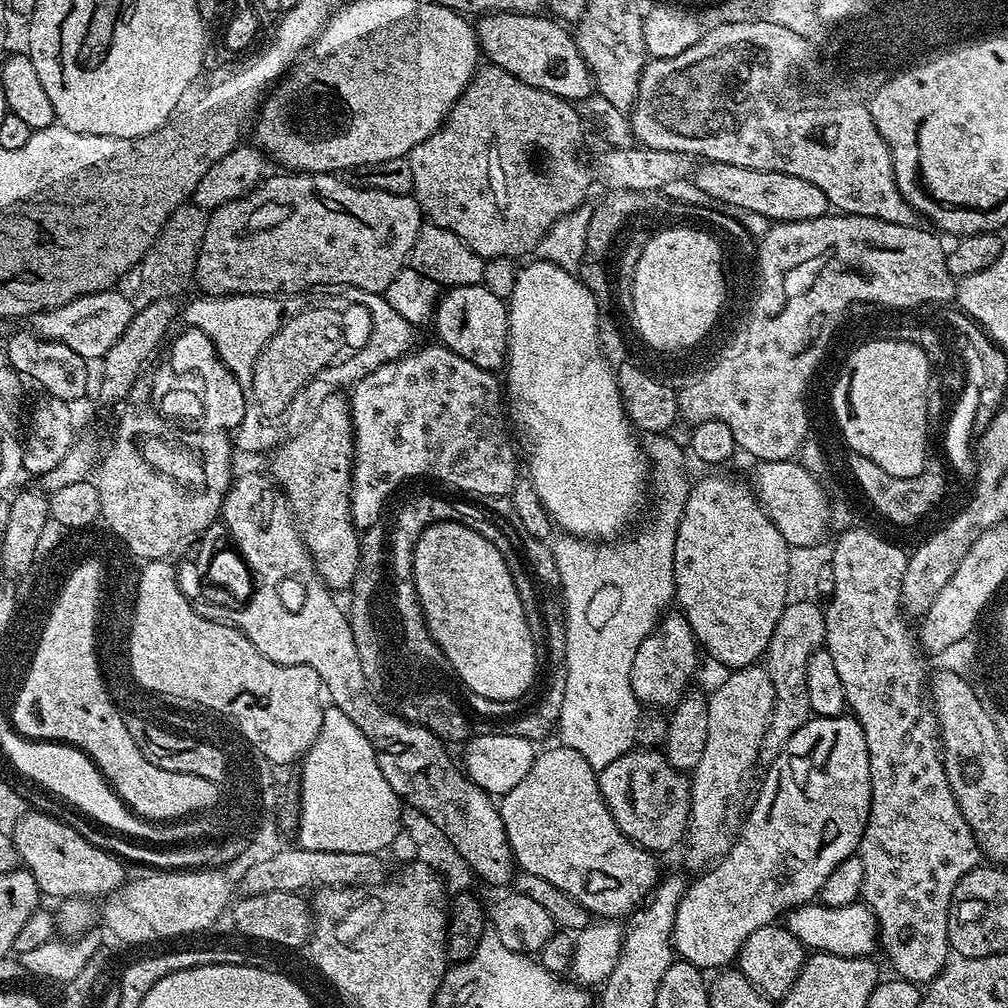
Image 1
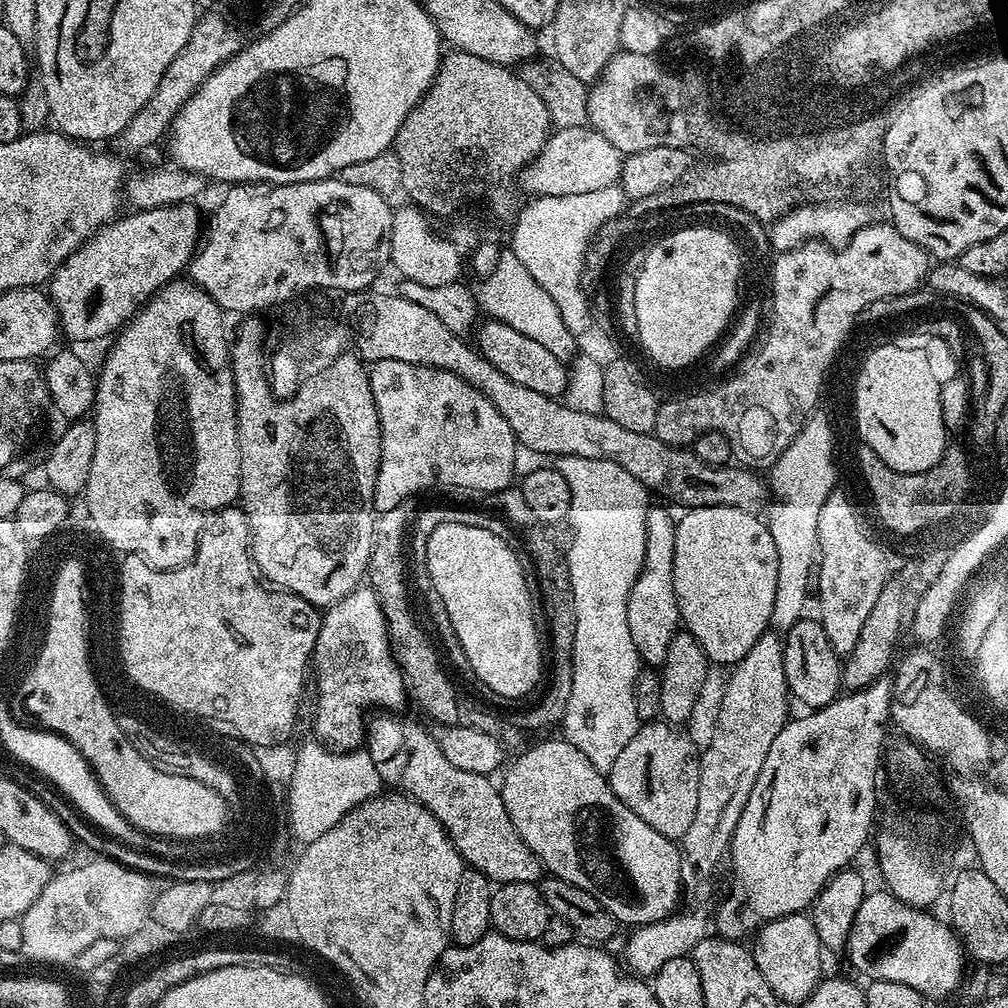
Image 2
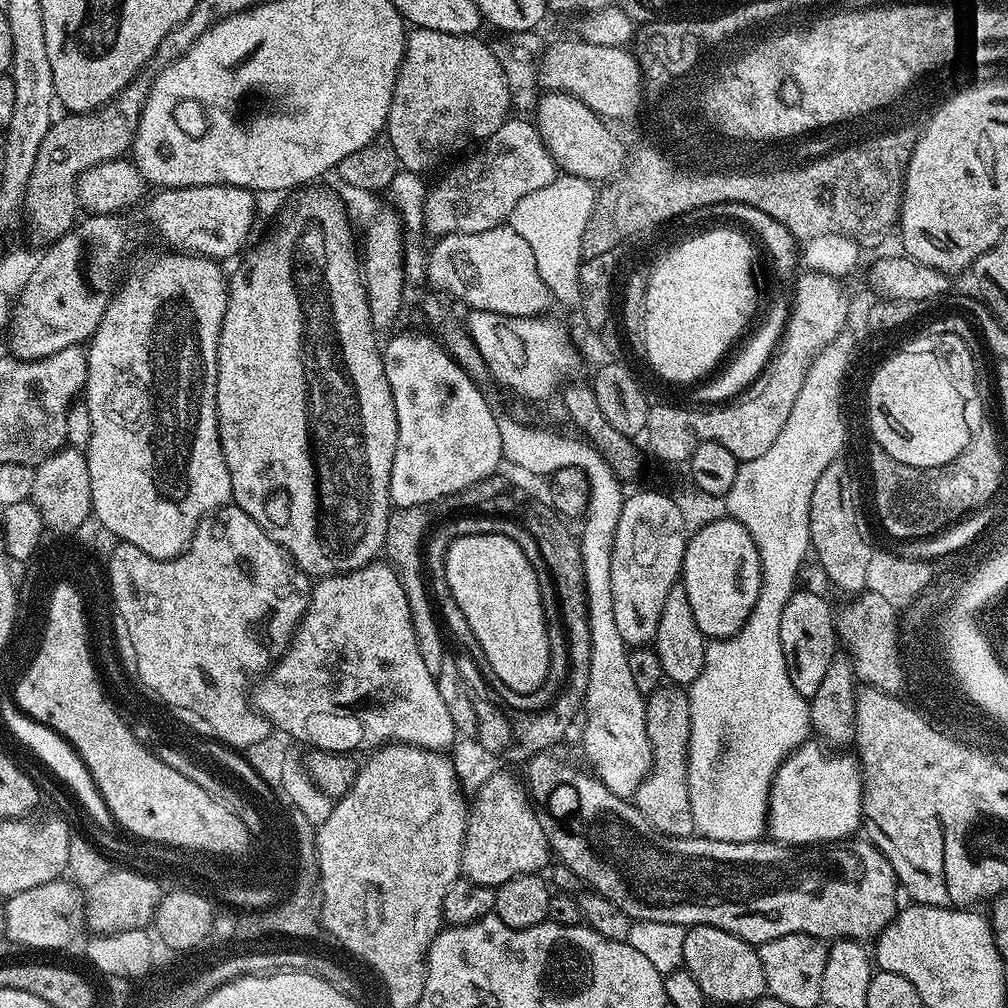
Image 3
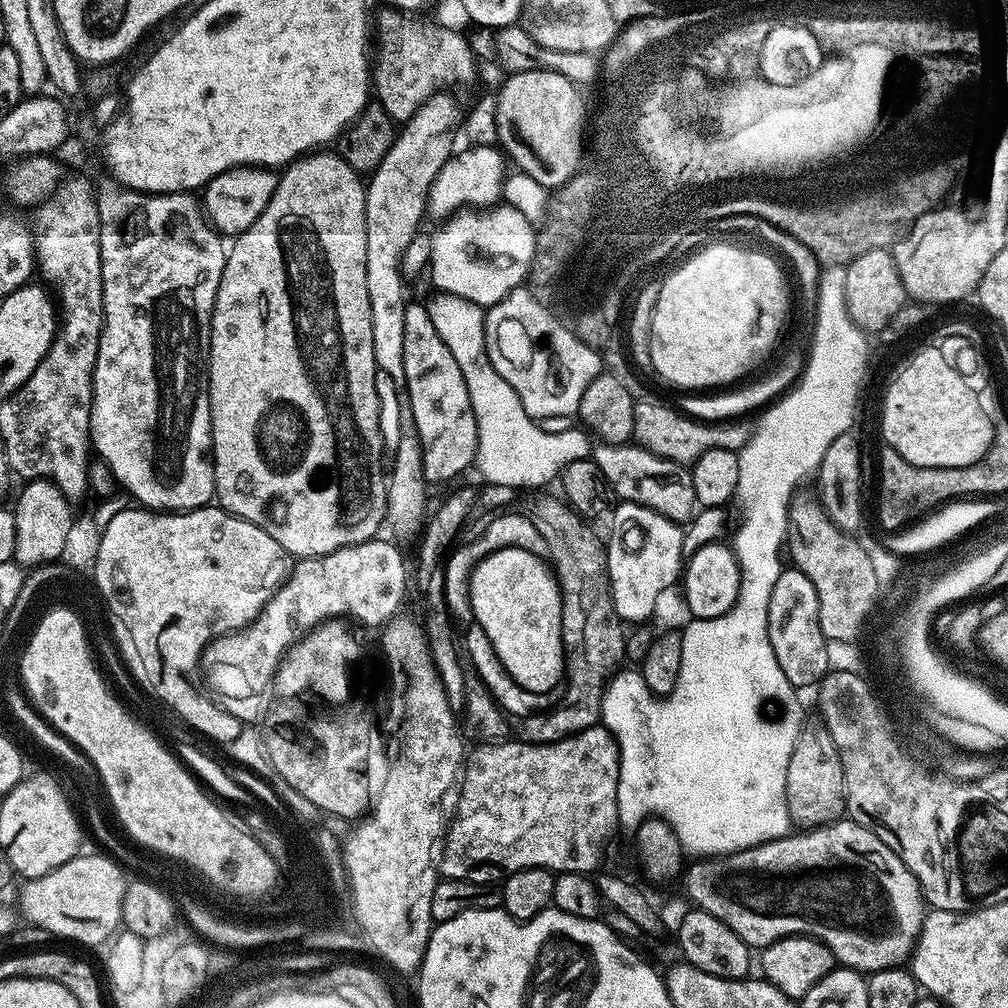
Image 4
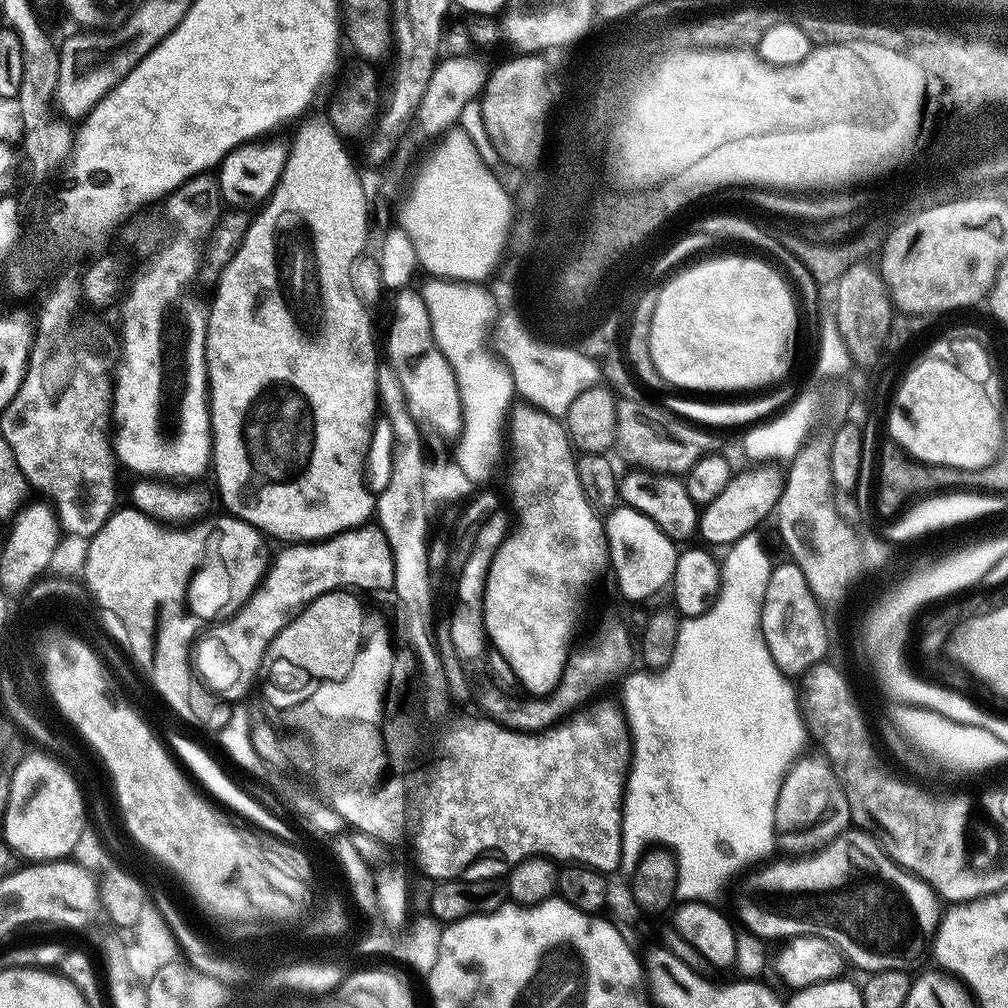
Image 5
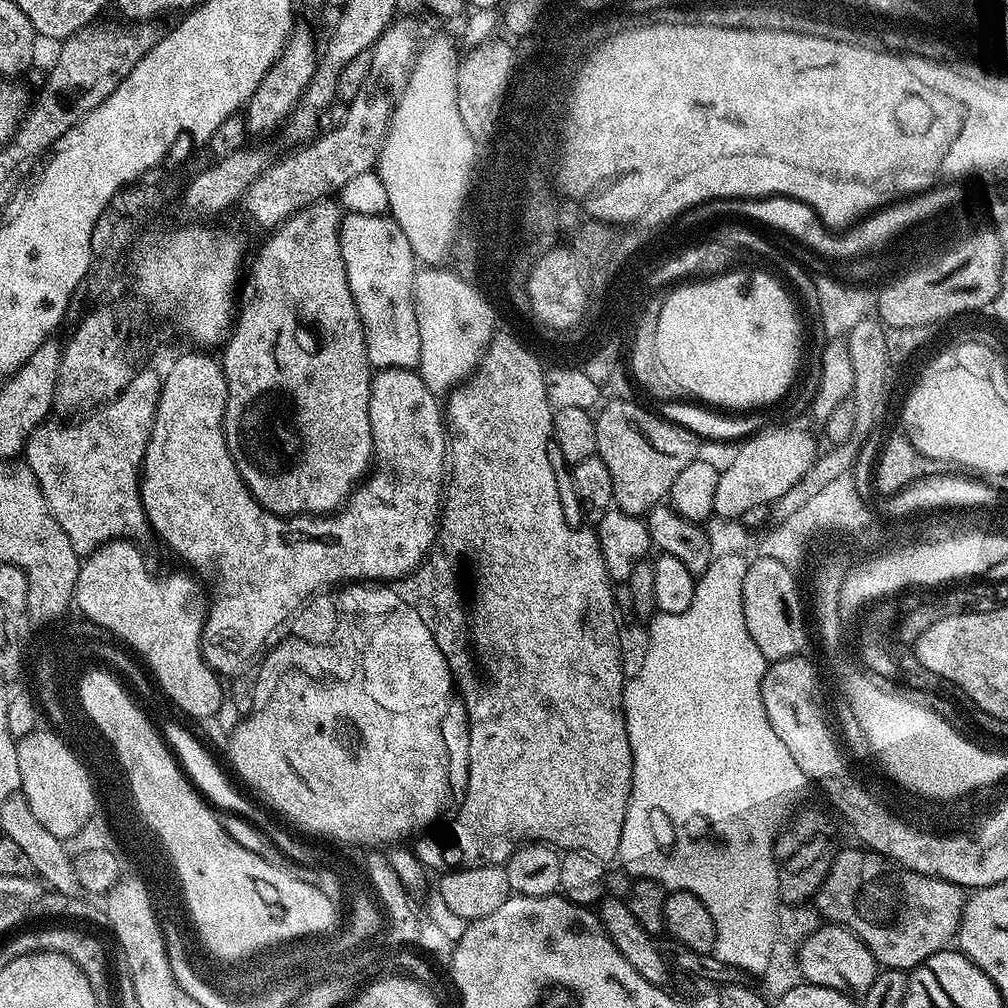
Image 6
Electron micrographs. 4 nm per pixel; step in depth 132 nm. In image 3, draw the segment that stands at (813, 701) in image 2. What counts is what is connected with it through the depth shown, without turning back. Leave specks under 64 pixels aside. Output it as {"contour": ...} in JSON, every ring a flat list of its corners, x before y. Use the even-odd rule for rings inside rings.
{"contour":[[793,592,786,610,782,610,780,637,782,654,786,654,786,666,790,682,794,682,794,690,805,698,818,694,818,685,822,683,822,678,826,678,826,670,830,670,830,662,838,654,834,608,832,612,831,606,816,592]]}

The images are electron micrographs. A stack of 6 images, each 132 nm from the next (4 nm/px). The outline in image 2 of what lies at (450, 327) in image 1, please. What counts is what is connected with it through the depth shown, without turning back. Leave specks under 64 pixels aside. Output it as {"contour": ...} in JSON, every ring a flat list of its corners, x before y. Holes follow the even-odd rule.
{"contour":[[491,318,485,319,475,329,475,336,474,344,480,355,484,356,486,362,490,362,490,366,494,366,494,370,506,374,510,382,518,382,518,386,538,390,538,394,553,398,563,397,564,392,568,390,569,365,565,361,554,358,554,354,550,354,546,346,534,342,534,338,526,338,518,334,518,330,513,330,510,326]]}

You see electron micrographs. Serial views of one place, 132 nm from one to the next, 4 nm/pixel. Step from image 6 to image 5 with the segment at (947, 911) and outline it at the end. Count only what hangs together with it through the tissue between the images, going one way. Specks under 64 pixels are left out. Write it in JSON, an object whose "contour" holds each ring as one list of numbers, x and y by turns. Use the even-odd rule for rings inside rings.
{"contour":[[847,830,811,854,782,859,786,860,773,859,743,877,736,910,749,933,765,942,780,942,794,936,821,936,843,954,851,967,853,964,861,968,864,974,912,970,924,952,926,956,936,938,936,929,940,927,942,901,926,881,894,863,873,836,859,830]]}

